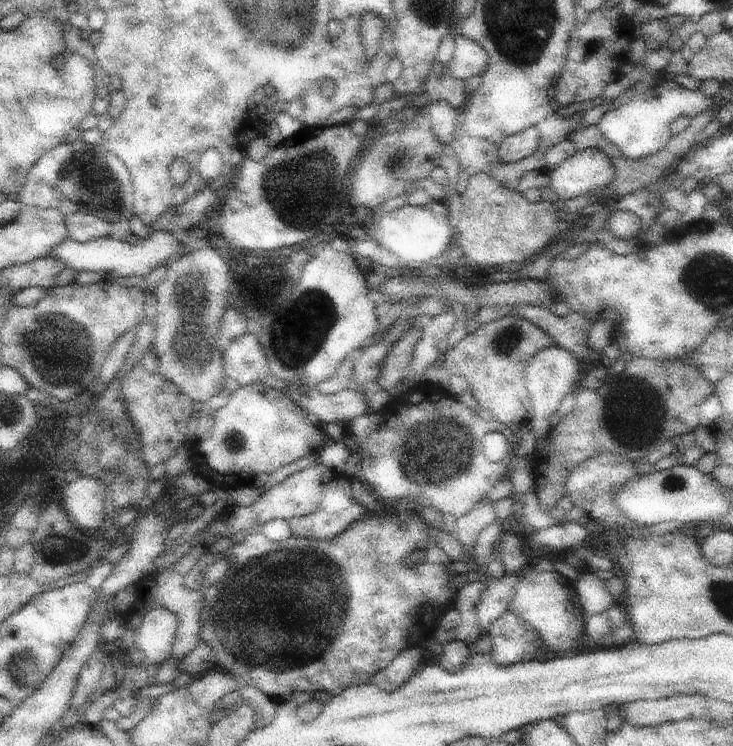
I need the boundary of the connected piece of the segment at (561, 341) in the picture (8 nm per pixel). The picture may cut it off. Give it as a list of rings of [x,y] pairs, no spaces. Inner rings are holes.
[[[515,304],[513,310],[515,316],[525,318],[527,322],[539,326],[545,334],[549,334],[555,346],[561,346],[571,354],[575,354],[575,360],[583,362],[587,358],[589,360],[597,358],[589,350],[589,330],[595,322],[589,322],[579,312],[569,312],[567,316],[559,318],[553,314],[553,310],[529,306],[529,304]]]

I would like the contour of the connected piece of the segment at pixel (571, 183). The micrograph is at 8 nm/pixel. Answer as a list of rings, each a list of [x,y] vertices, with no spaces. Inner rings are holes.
[[[597,148],[571,152],[571,156],[547,176],[551,180],[551,192],[559,194],[559,200],[573,200],[579,198],[579,194],[595,192],[613,184],[617,178],[609,156]]]

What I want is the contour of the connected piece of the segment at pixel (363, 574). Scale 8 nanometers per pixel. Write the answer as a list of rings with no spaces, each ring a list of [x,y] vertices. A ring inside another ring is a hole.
[[[403,510],[397,514],[367,514],[333,540],[289,536],[283,542],[271,542],[253,530],[241,544],[221,556],[205,552],[183,576],[183,586],[203,594],[201,640],[213,650],[215,668],[239,678],[243,686],[261,690],[277,704],[291,702],[295,692],[327,692],[337,696],[347,686],[367,686],[371,676],[387,668],[403,648],[431,644],[433,632],[439,628],[439,616],[453,608],[459,590],[447,586],[451,574],[447,564],[451,560],[429,540],[427,530],[429,524],[415,510]],[[417,548],[425,550],[425,562],[407,568],[405,558]],[[227,556],[235,560],[225,578],[203,586],[207,566]]]

